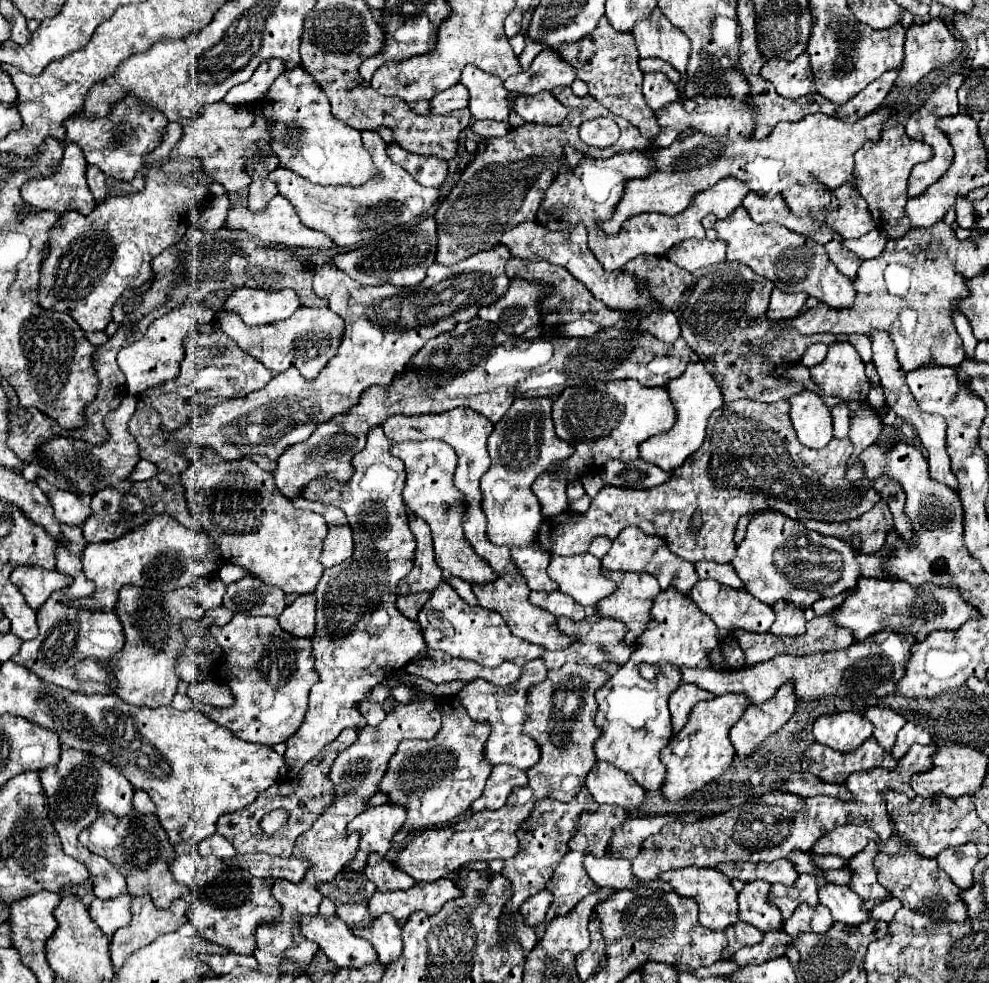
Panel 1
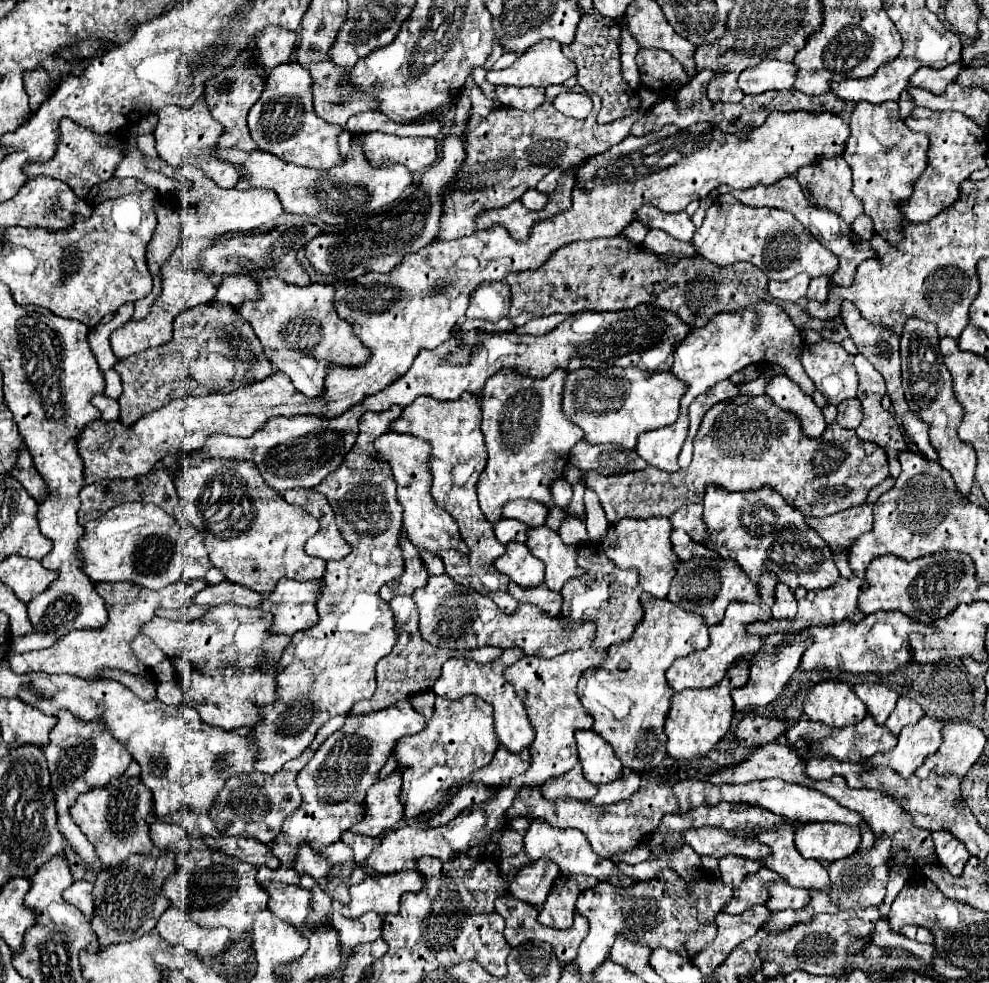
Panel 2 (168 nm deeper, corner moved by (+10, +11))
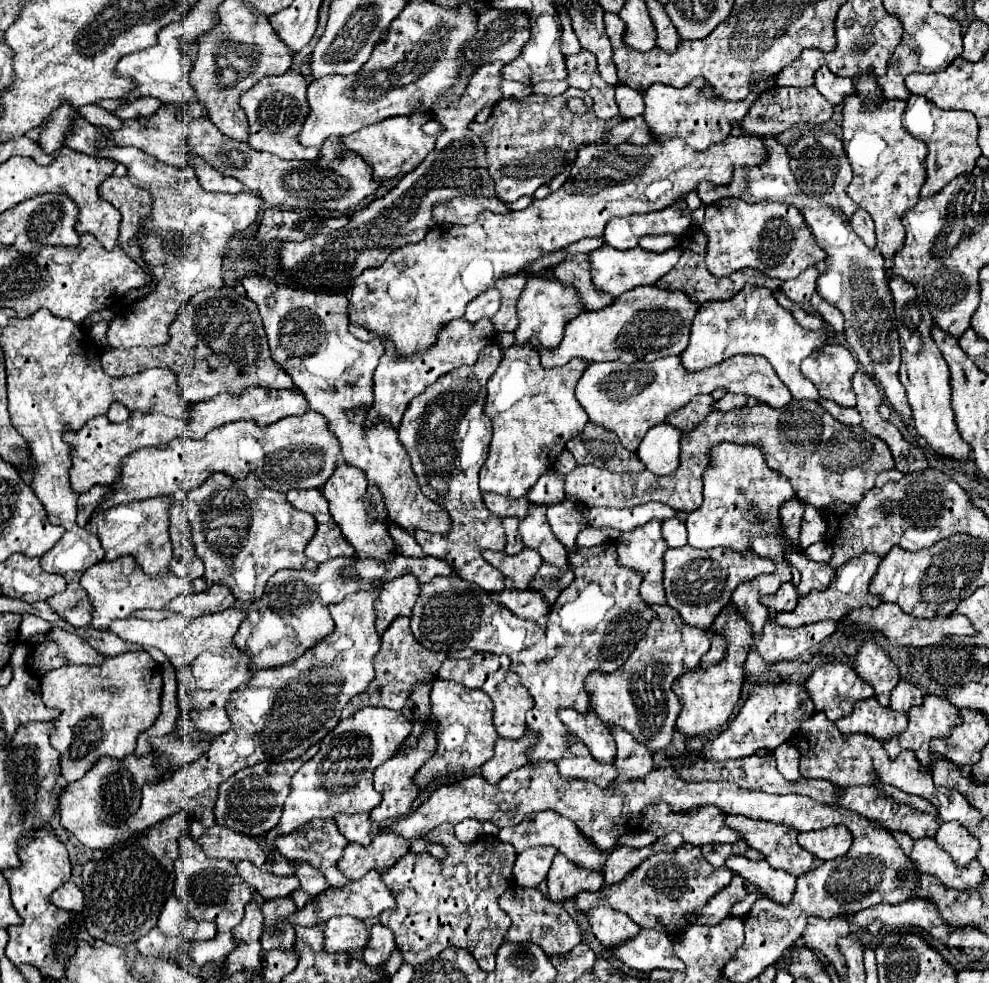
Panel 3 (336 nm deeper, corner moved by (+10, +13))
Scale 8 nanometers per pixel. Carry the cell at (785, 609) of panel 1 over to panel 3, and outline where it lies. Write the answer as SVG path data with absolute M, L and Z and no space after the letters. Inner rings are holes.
M787 582L787 584L783 584L779 590L777 590L777 594L773 594L773 596L763 596L761 598L761 602L769 608L769 612L771 614L777 614L777 612L791 612L795 606L797 606L797 590L795 590L795 586L791 584L791 582Z

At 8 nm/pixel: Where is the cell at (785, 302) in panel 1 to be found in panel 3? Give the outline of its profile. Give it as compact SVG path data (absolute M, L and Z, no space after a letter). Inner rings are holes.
M813 266L809 270L801 272L801 276L793 278L793 280L785 280L783 286L781 286L781 290L795 304L807 304L811 300L811 294L815 292L815 280L817 280L817 276L819 276L819 272Z

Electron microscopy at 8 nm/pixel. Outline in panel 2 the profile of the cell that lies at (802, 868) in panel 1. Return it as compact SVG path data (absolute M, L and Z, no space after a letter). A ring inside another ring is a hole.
M781 824L777 828L761 828L757 838L761 844L769 846L771 854L765 858L763 866L775 870L783 880L797 888L815 888L829 890L827 868L819 860L803 858L793 844L795 830L789 824Z

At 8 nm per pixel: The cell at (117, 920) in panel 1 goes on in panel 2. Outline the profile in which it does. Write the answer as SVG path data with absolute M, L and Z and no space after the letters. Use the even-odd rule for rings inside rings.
M79 880L79 882L73 882L65 892L63 892L63 898L77 906L85 918L93 918L93 884L91 882L85 882L85 880Z

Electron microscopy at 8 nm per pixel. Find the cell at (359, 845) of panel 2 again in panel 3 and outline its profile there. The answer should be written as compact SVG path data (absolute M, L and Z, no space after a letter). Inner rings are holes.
M361 814L361 816L337 816L337 828L339 832L355 844L367 846L373 842L373 838L379 834L379 826L377 824L369 824L369 816Z

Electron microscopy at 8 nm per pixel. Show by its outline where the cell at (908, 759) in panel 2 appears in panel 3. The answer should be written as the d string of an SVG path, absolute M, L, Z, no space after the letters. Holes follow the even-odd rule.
M925 696L923 704L911 708L909 726L905 734L897 740L885 744L885 750L891 760L895 760L903 750L917 752L923 744L933 738L947 738L949 732L957 726L959 710L945 698Z

